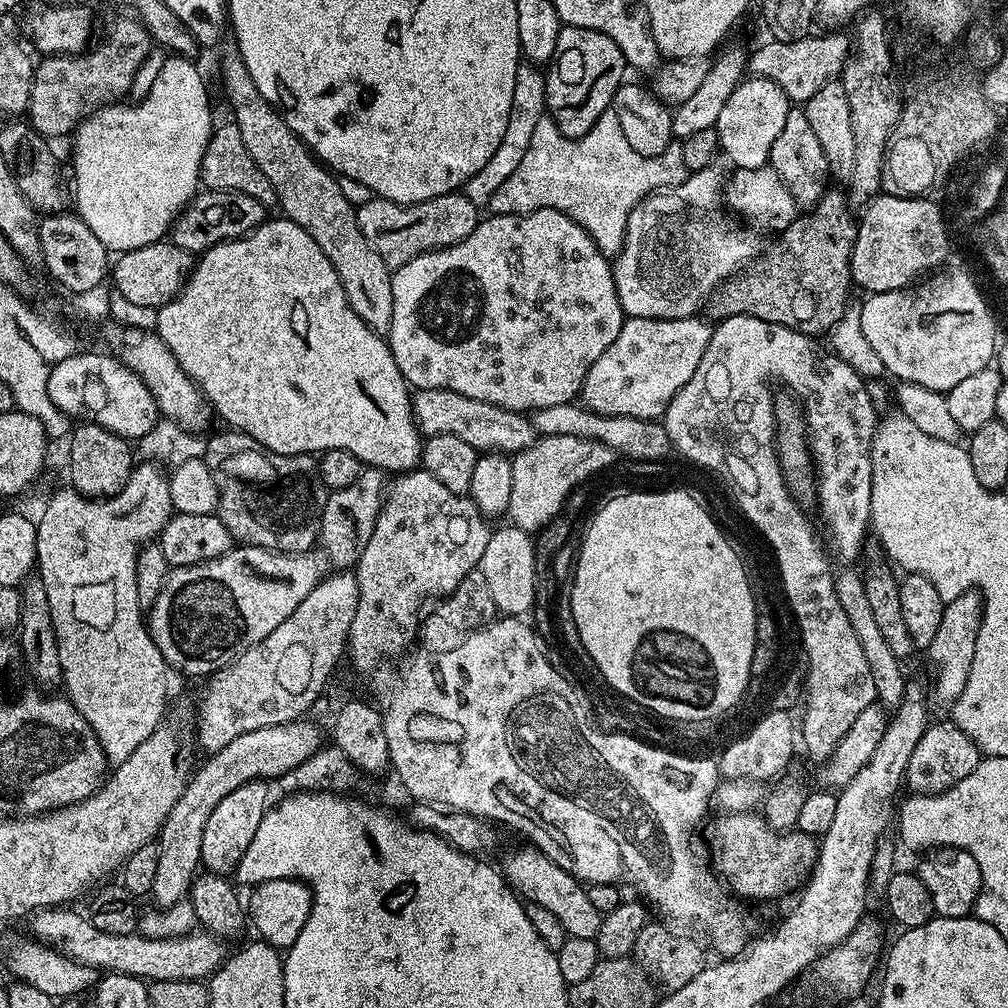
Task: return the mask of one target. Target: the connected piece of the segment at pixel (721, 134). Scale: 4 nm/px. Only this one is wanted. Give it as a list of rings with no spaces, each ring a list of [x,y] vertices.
[[[749,75],[730,94],[726,106],[722,106],[722,111],[718,114],[718,122],[715,130],[718,134],[720,152],[728,155],[728,160],[736,168],[763,168],[768,164],[770,150],[774,146],[774,138],[782,134],[782,126],[786,126],[790,101],[783,92],[782,86],[776,84],[770,77]]]

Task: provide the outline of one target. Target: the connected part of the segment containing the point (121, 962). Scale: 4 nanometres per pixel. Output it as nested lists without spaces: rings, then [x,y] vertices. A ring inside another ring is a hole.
[[[53,906],[37,911],[31,917],[31,935],[40,943],[58,950],[79,964],[85,964],[105,973],[121,972],[136,976],[145,982],[154,980],[199,980],[211,977],[224,963],[226,951],[219,939],[210,932],[193,930],[172,939],[158,940],[141,934],[106,934],[94,926],[87,915],[79,916],[68,906]]]

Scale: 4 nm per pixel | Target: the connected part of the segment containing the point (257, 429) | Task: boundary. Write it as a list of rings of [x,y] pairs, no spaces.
[[[265,219],[264,223],[259,224],[247,236],[207,248],[195,261],[192,274],[179,296],[158,309],[154,329],[156,335],[162,338],[162,342],[166,342],[166,346],[170,346],[182,370],[186,370],[186,374],[199,384],[204,397],[212,405],[213,413],[228,423],[225,425],[253,436],[261,449],[277,457],[306,456],[326,450],[350,450],[350,454],[354,454],[361,465],[378,468],[385,474],[413,471],[420,464],[422,437],[416,420],[412,417],[413,393],[402,370],[398,370],[398,362],[394,362],[394,354],[388,349],[387,339],[381,333],[370,330],[370,326],[366,326],[366,322],[362,322],[362,318],[354,314],[330,258],[322,254],[322,246],[318,246],[318,242],[314,242],[314,238],[310,238],[310,234],[306,234],[306,230],[302,230],[302,226],[298,226],[293,220],[279,219]]]

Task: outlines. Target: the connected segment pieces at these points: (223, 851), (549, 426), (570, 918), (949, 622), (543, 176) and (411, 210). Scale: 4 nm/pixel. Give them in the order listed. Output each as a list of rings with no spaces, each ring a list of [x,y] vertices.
[[[251,780],[246,782],[246,786],[238,786],[238,790],[226,794],[226,798],[214,806],[214,814],[206,818],[206,830],[202,830],[200,863],[207,871],[225,878],[235,873],[236,867],[242,862],[242,854],[250,850],[250,842],[262,818],[268,813],[268,788],[269,785],[263,780]]]
[[[577,403],[538,408],[528,418],[537,435],[584,437],[596,440],[613,452],[636,460],[662,460],[662,452],[669,448],[669,436],[659,421],[634,419],[629,416],[600,416]]]
[[[523,847],[514,849],[505,858],[504,864],[502,863],[502,872],[508,883],[527,903],[546,906],[546,910],[550,910],[558,918],[558,922],[562,922],[568,936],[595,940],[600,929],[602,915],[590,902],[587,887],[575,876],[562,870],[562,866],[558,866],[539,848]]]
[[[979,591],[964,592],[958,598],[947,601],[942,614],[942,623],[938,625],[938,634],[934,642],[926,649],[926,656],[932,659],[932,668],[936,677],[930,680],[930,696],[944,706],[950,706],[962,694],[970,666],[974,662],[974,646],[978,642],[978,630],[984,613],[984,601]]]
[[[606,111],[594,126],[578,137],[564,136],[545,114],[534,129],[530,146],[514,174],[495,190],[486,205],[494,216],[527,216],[534,210],[553,208],[565,212],[590,234],[603,256],[614,258],[624,244],[630,210],[651,192],[671,190],[689,176],[684,145],[674,142],[660,156],[643,156],[626,142],[618,114]]]
[[[459,191],[447,192],[438,198],[430,198],[417,204],[399,204],[389,200],[373,198],[356,208],[358,226],[374,250],[386,262],[390,270],[400,268],[410,258],[424,252],[435,252],[437,248],[449,248],[465,240],[478,223],[478,205]]]

